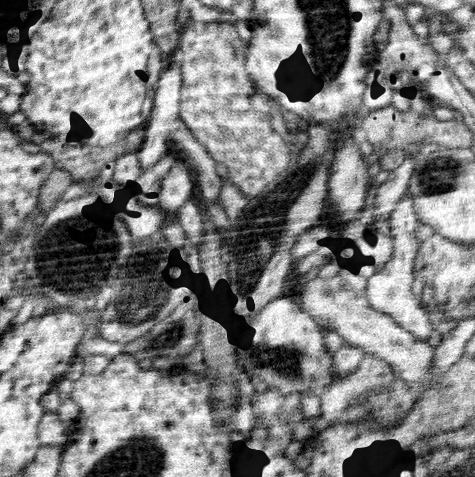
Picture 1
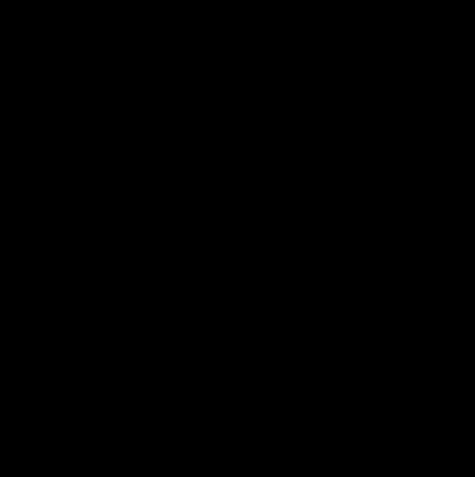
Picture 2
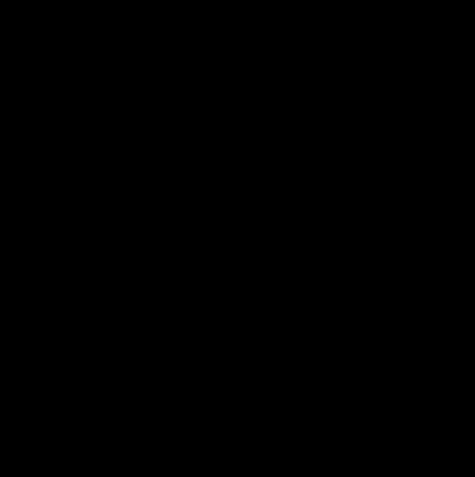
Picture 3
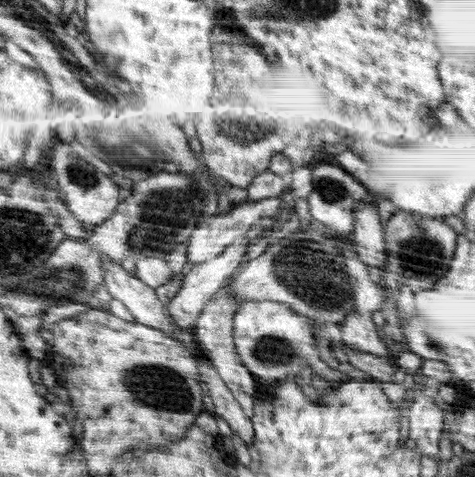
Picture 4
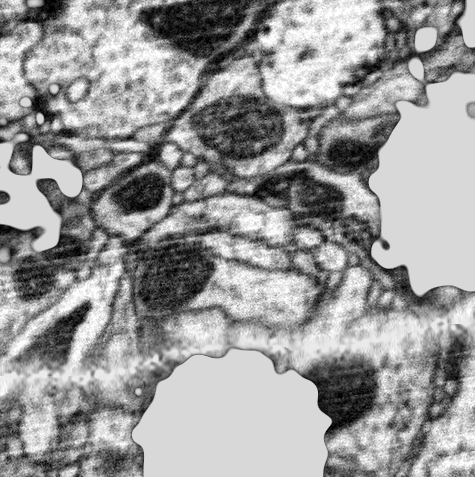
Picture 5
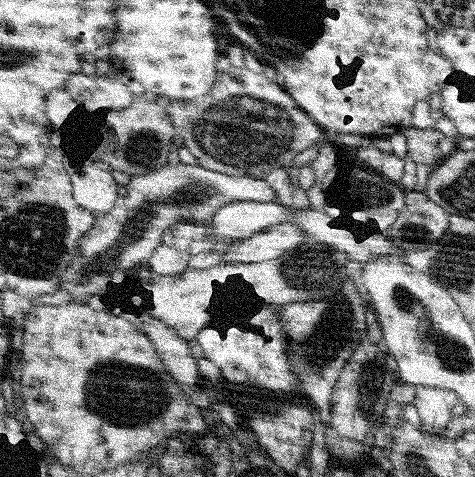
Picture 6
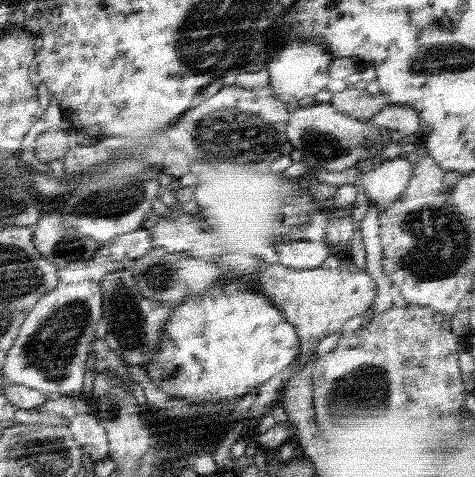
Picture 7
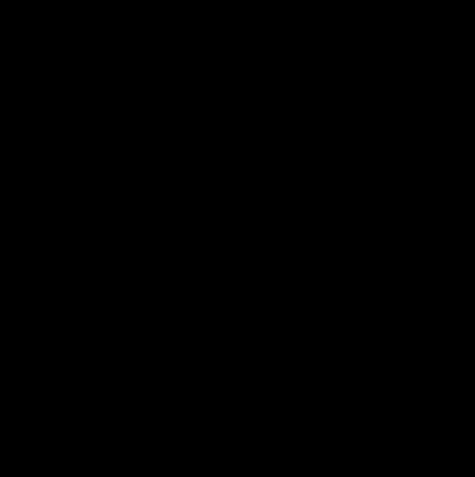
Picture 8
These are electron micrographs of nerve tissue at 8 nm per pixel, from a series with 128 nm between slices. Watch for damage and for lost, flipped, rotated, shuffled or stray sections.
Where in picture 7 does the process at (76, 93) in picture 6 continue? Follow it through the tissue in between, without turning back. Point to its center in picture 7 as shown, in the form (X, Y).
(357, 103)

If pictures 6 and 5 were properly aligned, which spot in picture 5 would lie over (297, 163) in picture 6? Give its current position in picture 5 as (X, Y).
(194, 160)

